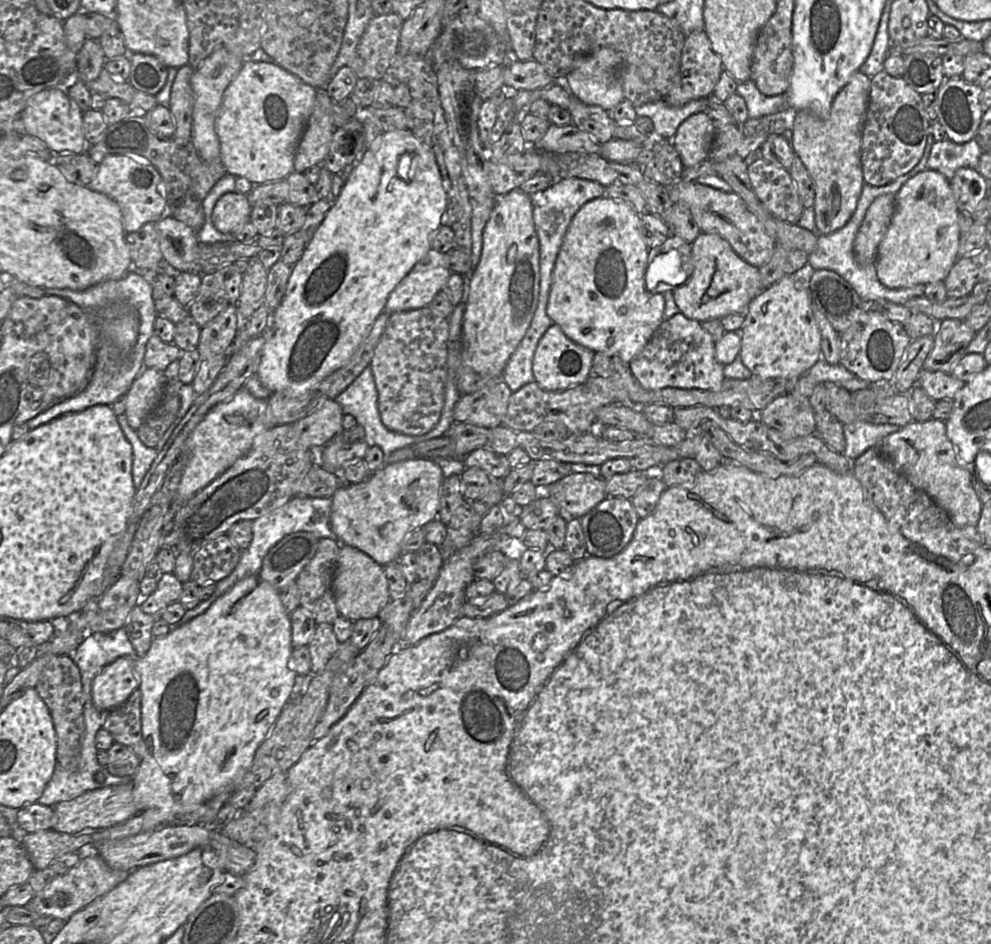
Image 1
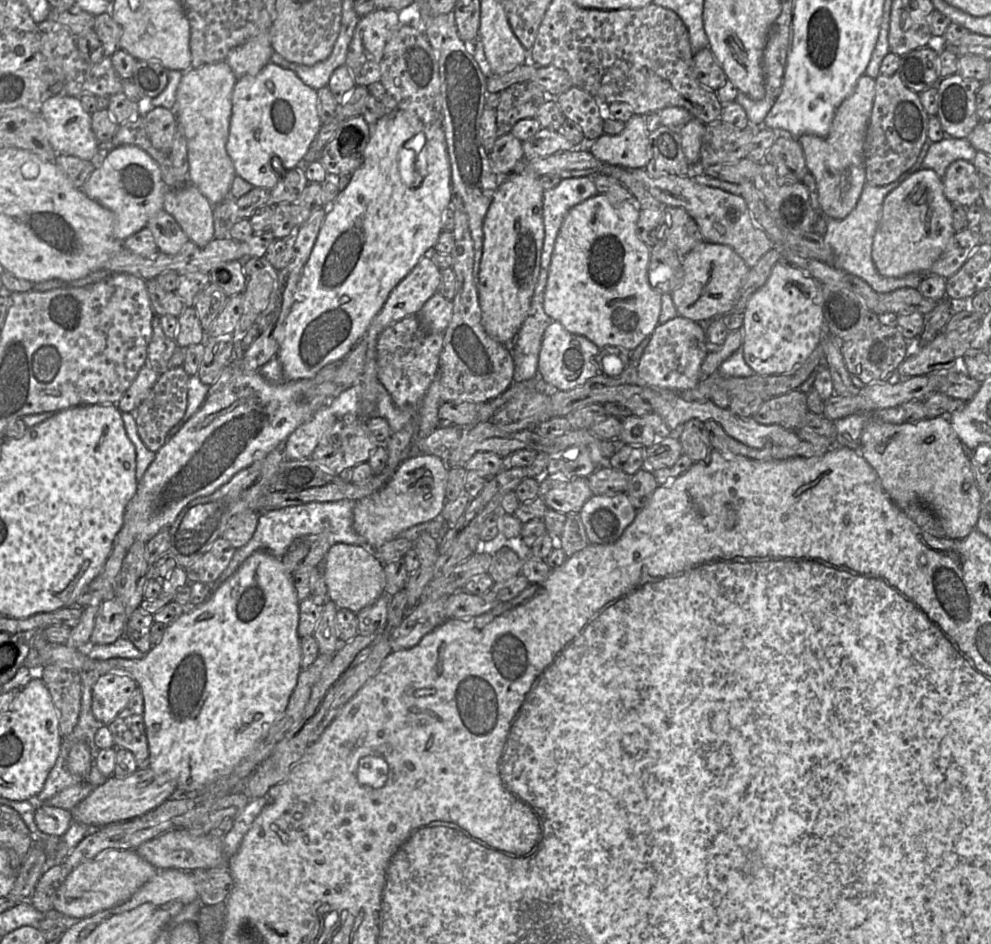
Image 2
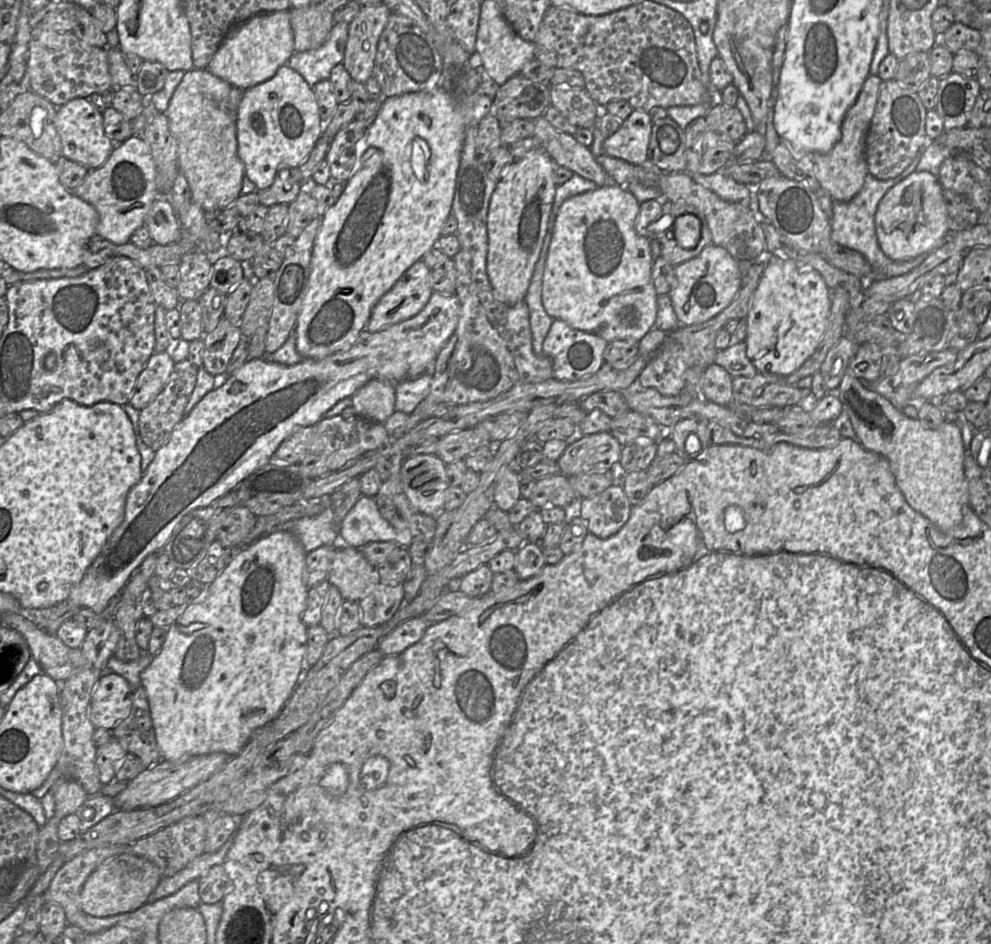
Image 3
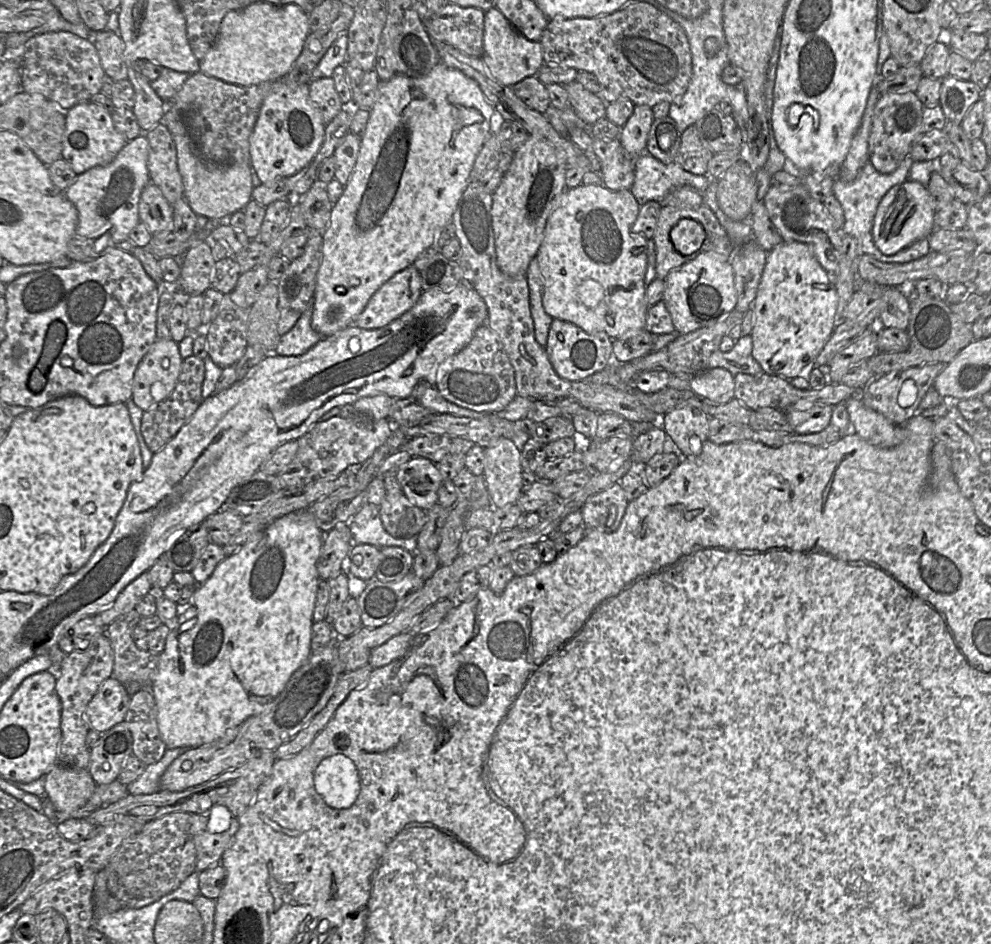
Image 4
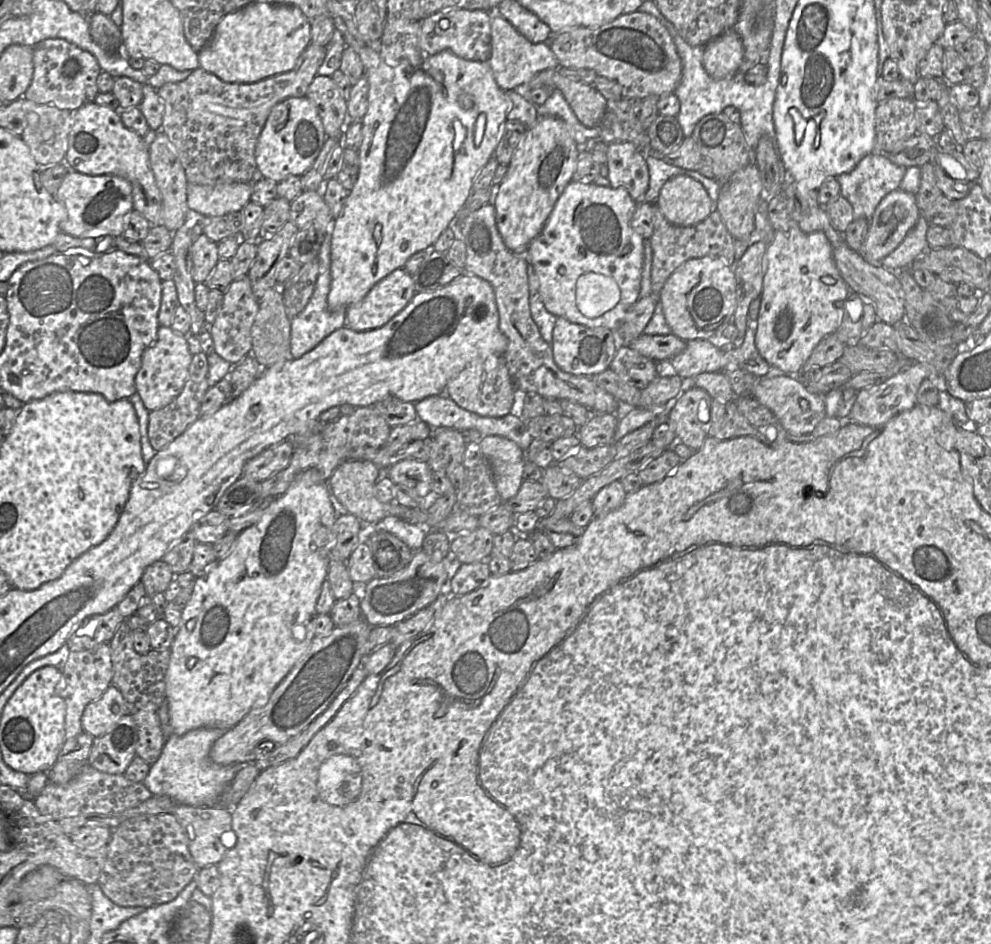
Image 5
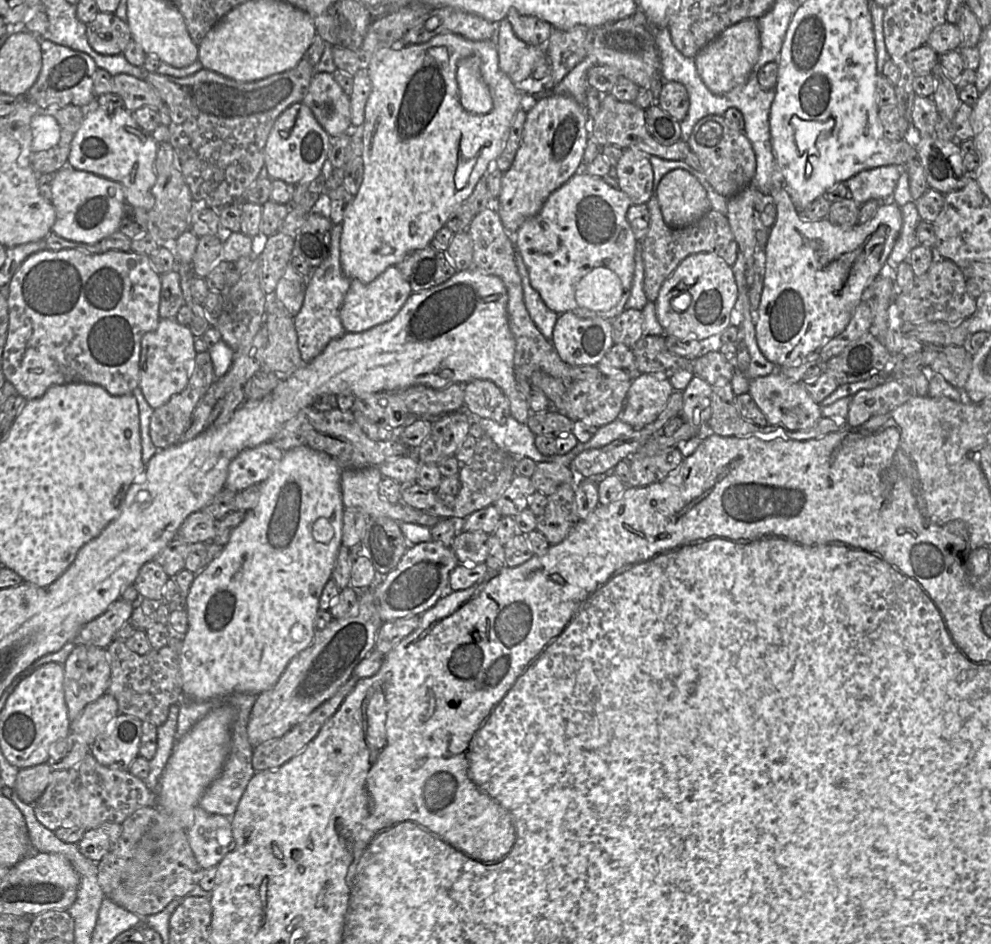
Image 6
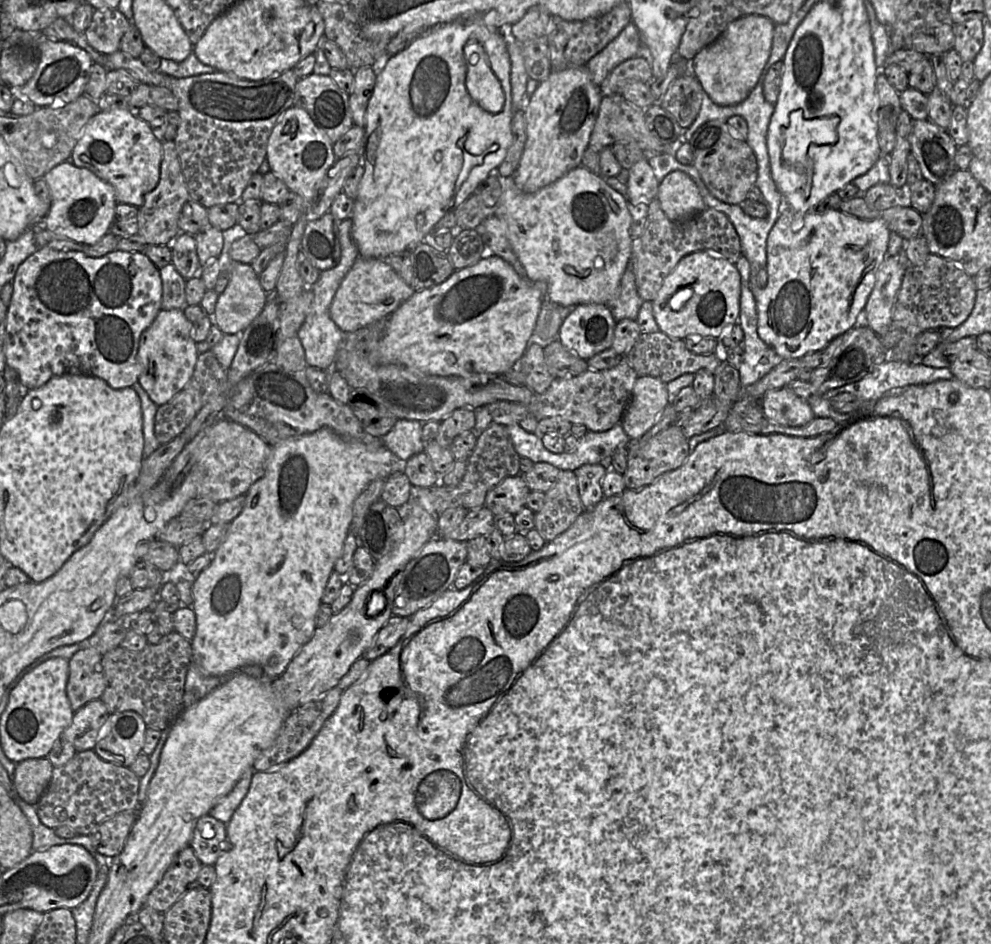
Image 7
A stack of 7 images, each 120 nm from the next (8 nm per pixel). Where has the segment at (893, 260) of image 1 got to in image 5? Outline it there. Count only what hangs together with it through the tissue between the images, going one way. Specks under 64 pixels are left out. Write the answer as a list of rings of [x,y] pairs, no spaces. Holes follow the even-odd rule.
[[[896,189],[887,194],[876,207],[870,219],[870,226],[865,241],[859,253],[871,264],[879,264],[904,240],[907,233],[916,224],[920,209],[916,203],[915,195],[902,189]]]

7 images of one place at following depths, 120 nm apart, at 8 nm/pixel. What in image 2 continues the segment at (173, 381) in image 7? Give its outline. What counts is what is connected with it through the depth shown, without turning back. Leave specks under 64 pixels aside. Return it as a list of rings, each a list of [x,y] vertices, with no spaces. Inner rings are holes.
[[[145,364],[117,403],[118,409],[122,413],[134,413],[137,407],[151,392],[160,373]]]

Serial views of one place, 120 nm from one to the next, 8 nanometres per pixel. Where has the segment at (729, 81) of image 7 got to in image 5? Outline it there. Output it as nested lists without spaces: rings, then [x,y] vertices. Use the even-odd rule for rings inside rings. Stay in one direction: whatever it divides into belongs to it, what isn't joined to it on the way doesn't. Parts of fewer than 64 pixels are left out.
[[[727,30],[705,45],[703,66],[710,77],[721,80],[732,77],[743,58],[744,47],[740,35],[734,30]]]

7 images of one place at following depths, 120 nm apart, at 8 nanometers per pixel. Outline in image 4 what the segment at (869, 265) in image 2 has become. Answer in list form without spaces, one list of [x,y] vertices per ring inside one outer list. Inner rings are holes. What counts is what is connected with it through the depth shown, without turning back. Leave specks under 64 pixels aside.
[[[907,155],[895,171],[889,174],[882,174],[875,169],[870,161],[868,161],[854,181],[846,182],[839,177],[835,177],[834,179],[833,195],[840,202],[845,217],[841,232],[855,237],[859,244],[859,250],[861,250],[863,254],[871,255],[881,262],[907,263],[923,257],[930,251],[928,238],[924,237],[913,242],[911,245],[894,255],[885,255],[876,247],[872,237],[873,220],[878,204],[890,188],[908,179],[913,162],[912,158]]]

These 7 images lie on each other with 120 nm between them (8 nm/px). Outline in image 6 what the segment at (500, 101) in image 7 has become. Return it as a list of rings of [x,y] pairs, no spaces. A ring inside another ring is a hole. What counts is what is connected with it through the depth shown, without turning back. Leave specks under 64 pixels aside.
[[[468,56],[458,62],[456,79],[461,103],[467,112],[485,115],[491,111],[492,98],[482,79],[477,56]]]

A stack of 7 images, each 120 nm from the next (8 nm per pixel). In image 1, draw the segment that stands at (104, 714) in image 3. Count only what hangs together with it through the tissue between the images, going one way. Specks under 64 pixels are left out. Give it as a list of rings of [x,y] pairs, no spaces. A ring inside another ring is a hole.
[[[119,657],[96,675],[92,684],[92,702],[96,709],[109,712],[119,707],[139,687],[140,678],[133,670],[134,660],[133,657]]]

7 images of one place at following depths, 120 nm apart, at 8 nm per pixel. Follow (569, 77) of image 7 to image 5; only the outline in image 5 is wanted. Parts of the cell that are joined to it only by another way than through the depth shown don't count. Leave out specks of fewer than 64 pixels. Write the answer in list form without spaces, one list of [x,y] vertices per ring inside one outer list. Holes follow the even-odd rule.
[[[540,117],[532,128],[527,129],[522,142],[511,157],[494,201],[496,227],[510,251],[525,254],[530,242],[540,233],[558,197],[572,180],[578,153],[579,150],[571,136],[571,130],[561,119]]]

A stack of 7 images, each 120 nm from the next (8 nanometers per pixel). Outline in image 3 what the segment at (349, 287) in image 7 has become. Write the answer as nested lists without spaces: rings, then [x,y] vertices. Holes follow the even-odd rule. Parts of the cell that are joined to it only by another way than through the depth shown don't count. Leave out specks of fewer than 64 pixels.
[[[419,260],[379,299],[366,330],[380,332],[414,317],[426,306],[433,292],[431,269]]]

